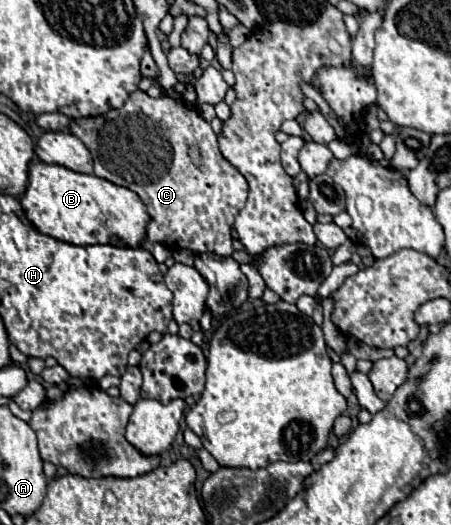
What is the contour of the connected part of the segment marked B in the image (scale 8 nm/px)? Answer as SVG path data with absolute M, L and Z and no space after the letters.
M33 159L29 163L29 181L19 199L27 219L45 235L73 245L127 245L139 247L149 223L147 207L137 193L119 187L107 179L71 171L63 165L49 165Z

